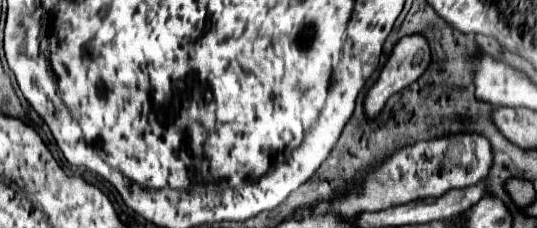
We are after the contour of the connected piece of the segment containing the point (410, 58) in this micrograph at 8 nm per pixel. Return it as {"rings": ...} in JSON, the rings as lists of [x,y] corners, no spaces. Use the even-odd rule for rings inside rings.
{"rings":[[[415,33],[399,39],[399,43],[395,45],[391,57],[387,59],[381,71],[381,77],[365,95],[367,115],[375,117],[393,93],[417,81],[427,69],[429,61],[431,61],[431,49],[425,35]]]}

